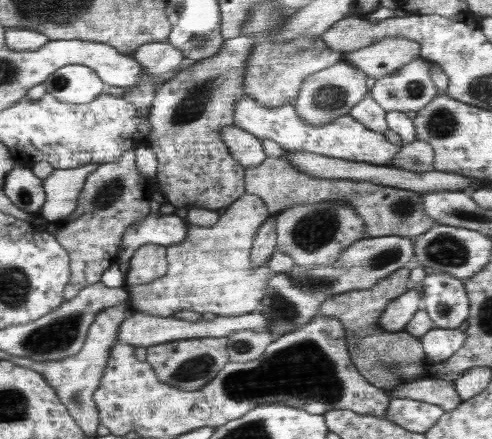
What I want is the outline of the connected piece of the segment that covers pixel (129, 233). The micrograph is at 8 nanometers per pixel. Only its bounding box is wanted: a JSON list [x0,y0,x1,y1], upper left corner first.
[118,199,189,262]

